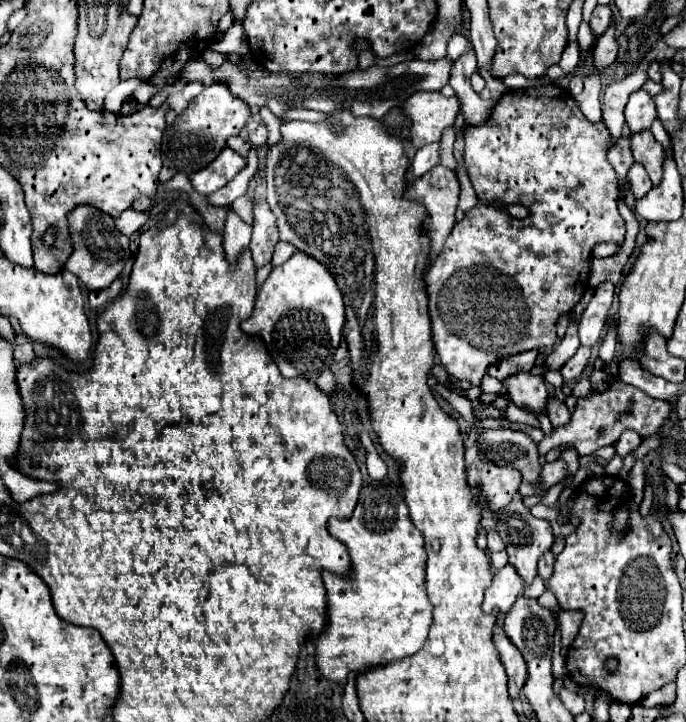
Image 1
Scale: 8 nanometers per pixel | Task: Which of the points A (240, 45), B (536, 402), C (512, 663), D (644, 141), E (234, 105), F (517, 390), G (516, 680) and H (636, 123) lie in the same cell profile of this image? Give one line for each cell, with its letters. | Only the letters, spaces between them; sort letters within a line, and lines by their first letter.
A
B F
C G
D
E
H

